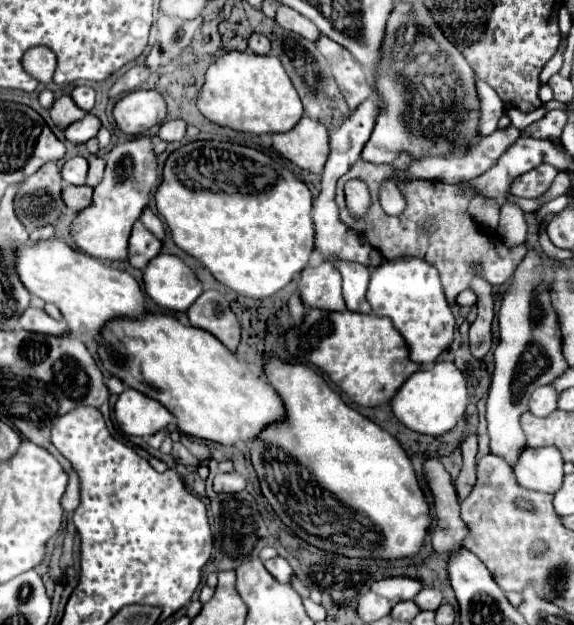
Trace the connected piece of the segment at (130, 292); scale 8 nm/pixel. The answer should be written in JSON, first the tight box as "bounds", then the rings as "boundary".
{"bounds":[16,238,146,338],"boundary":[[[58,238],[18,246],[16,268],[24,288],[44,302],[56,304],[74,334],[90,334],[98,338],[100,328],[108,320],[116,316],[142,318],[146,314],[142,290],[128,272],[104,266],[96,258],[70,248]]]}

